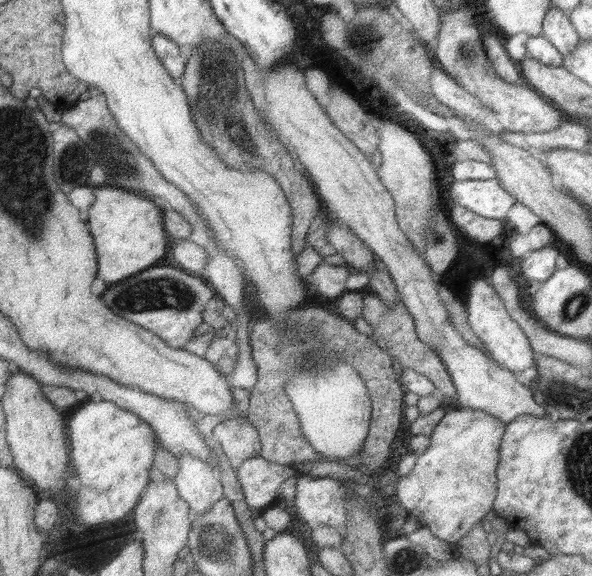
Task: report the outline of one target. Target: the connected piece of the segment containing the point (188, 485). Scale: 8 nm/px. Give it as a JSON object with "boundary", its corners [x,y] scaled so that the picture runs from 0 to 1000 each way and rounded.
{"boundary":[[[313,786],[302,800],[302,821],[292,832],[302,863],[319,877],[326,894],[346,894],[356,877],[377,866],[377,842],[367,818],[343,797]]]}

